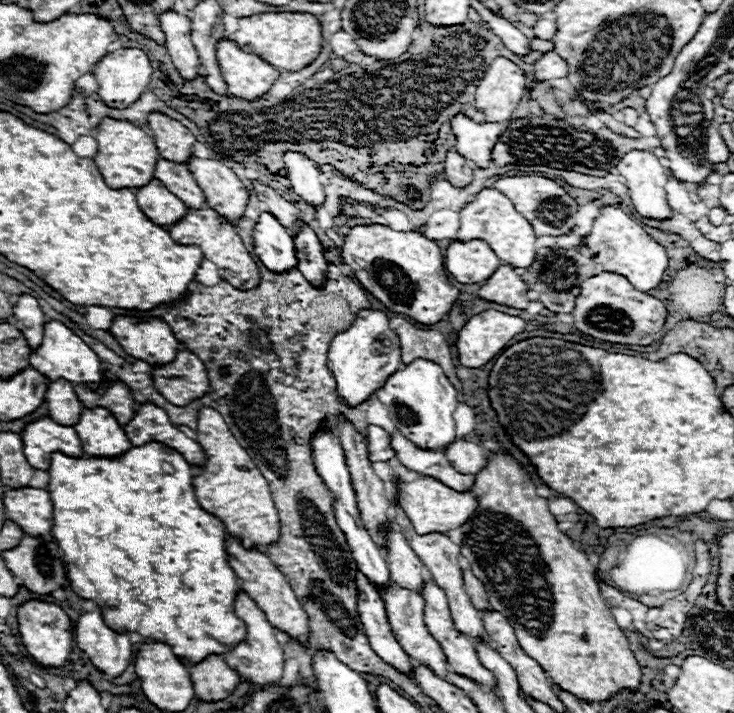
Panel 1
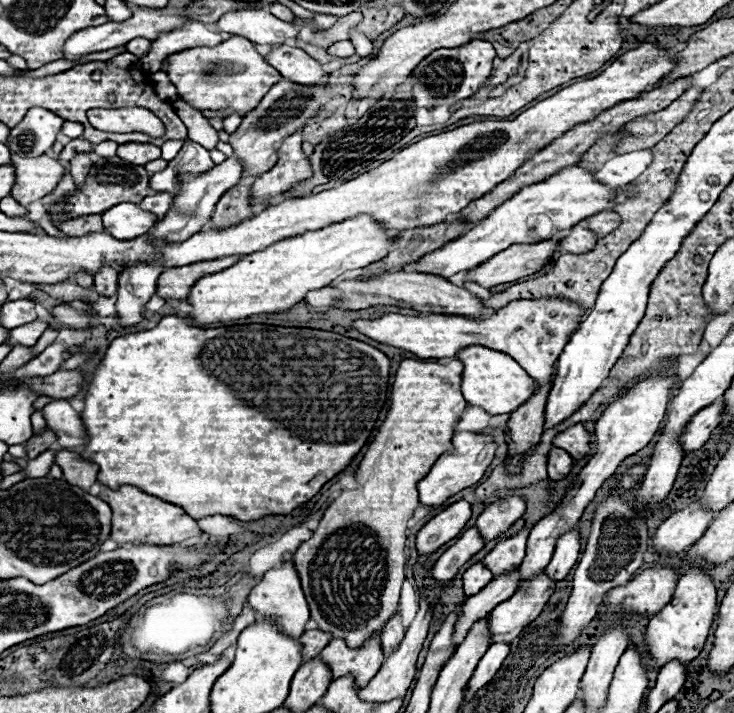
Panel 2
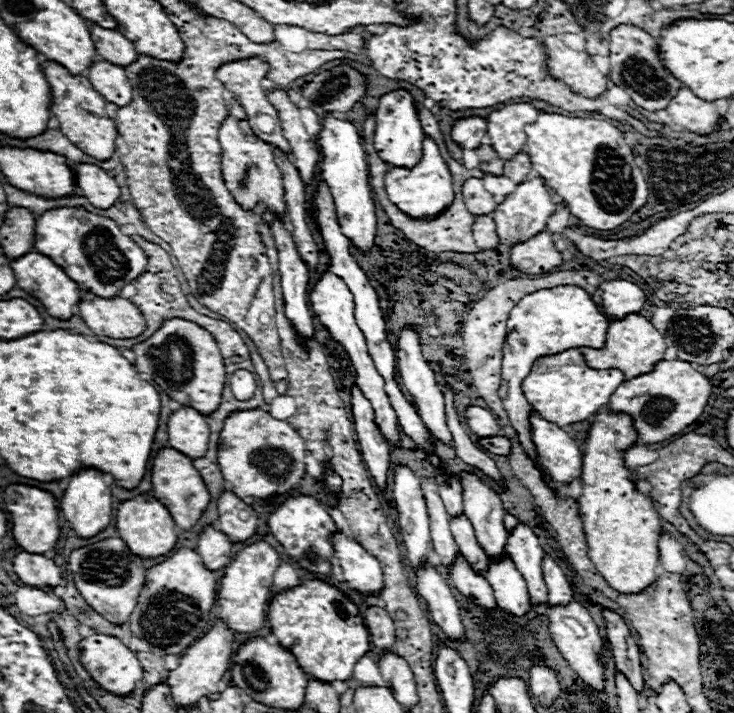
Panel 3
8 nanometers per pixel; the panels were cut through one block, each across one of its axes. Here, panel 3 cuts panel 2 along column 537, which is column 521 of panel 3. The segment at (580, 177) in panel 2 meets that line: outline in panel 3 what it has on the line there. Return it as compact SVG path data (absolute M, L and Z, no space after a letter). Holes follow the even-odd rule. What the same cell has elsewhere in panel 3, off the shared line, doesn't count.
M536 178L536 180L526 180L526 182L518 184L516 190L510 196L506 196L506 200L502 204L498 204L490 216L496 222L498 238L508 244L518 244L518 242L526 242L528 238L536 236L538 232L542 232L546 228L548 218L554 214L554 210L556 210L556 204L552 204L546 184L540 178Z

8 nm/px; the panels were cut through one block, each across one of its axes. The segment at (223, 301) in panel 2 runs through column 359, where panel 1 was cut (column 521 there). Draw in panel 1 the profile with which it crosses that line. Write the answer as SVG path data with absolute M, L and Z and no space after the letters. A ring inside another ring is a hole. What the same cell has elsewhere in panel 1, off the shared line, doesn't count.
M486 188L478 194L478 198L470 204L466 204L460 210L460 230L458 230L458 240L472 240L472 238L482 238L494 248L496 256L510 264L512 268L528 268L536 260L536 234L530 226L528 220L524 220L522 214L514 210L514 204L498 190Z

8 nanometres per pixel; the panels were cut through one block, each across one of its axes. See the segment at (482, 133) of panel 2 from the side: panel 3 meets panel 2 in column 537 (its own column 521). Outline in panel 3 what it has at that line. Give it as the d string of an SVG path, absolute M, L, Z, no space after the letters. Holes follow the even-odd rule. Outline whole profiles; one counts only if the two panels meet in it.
M510 104L488 116L488 144L498 152L500 160L510 160L518 152L524 150L524 146L526 146L524 126L532 124L536 120L536 116L538 116L538 112L530 104Z

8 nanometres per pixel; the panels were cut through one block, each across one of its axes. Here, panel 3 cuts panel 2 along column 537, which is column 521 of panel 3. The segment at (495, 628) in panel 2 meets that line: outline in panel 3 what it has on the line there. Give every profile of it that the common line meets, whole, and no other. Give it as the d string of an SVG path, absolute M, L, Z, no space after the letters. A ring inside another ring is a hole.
M504 558L502 562L490 560L486 578L494 588L498 608L512 616L524 616L530 612L526 582L510 558Z

